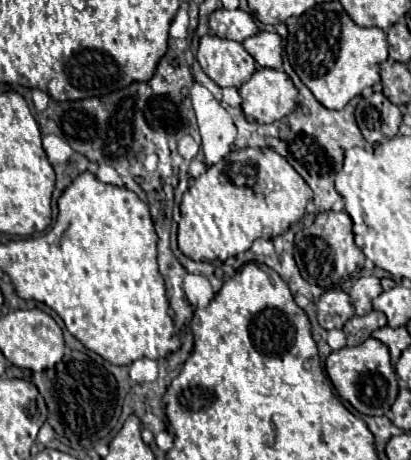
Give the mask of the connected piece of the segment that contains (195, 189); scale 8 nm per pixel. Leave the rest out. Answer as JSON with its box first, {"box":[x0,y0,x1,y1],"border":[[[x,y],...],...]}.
{"box":[179,148,313,262],"border":[[[243,148],[229,152],[221,162],[207,168],[205,174],[189,182],[189,190],[181,202],[179,222],[179,250],[195,262],[227,260],[241,252],[247,252],[257,238],[273,238],[283,234],[291,224],[303,218],[307,200],[313,192],[307,182],[295,172],[295,168],[271,148]]]}

